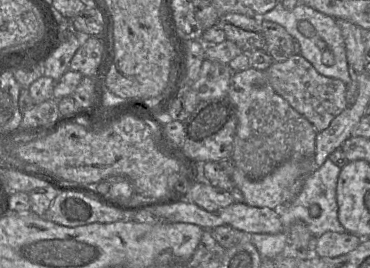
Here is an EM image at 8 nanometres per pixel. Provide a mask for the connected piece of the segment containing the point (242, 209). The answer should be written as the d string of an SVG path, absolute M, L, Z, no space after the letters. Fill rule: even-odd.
M244 201L234 202L216 212L229 225L250 234L276 234L282 232L283 225L279 217L279 209L253 207Z

